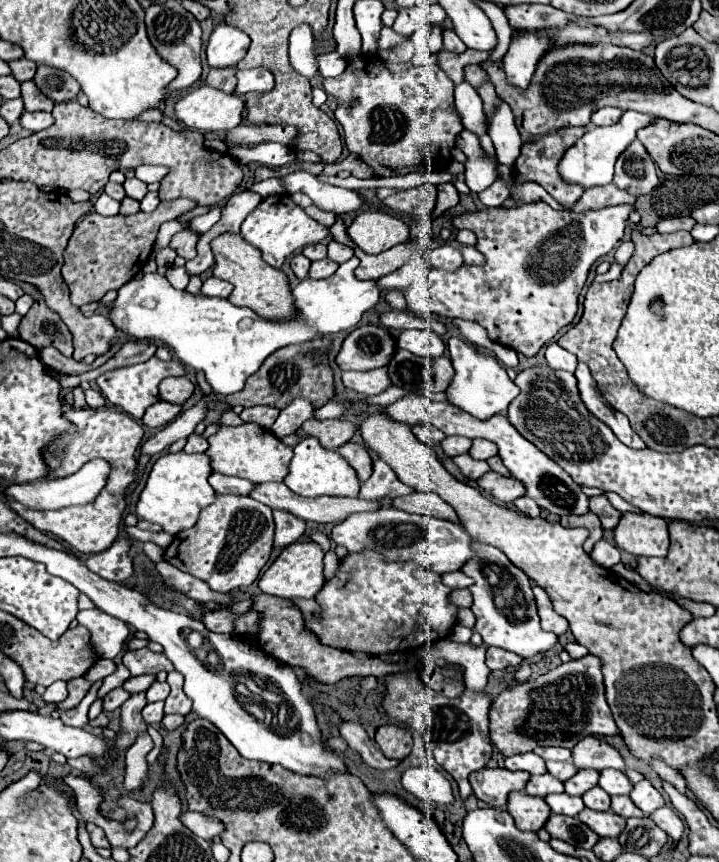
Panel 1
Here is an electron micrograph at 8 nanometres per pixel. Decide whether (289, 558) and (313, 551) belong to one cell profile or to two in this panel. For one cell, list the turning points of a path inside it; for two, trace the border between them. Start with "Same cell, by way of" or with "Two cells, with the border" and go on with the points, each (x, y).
Same cell, by way of (301, 556)

